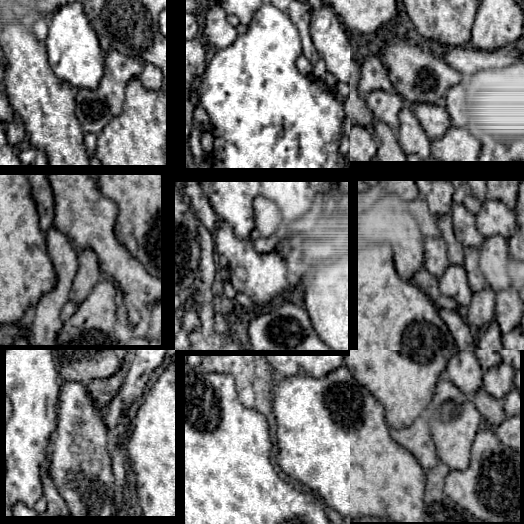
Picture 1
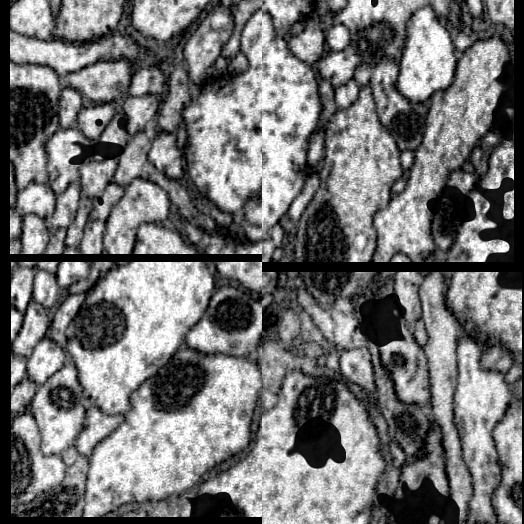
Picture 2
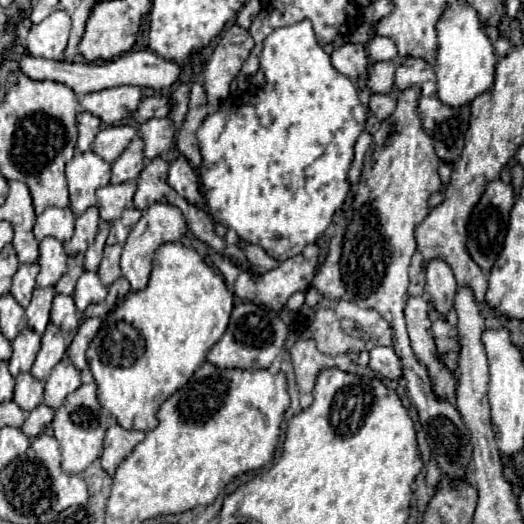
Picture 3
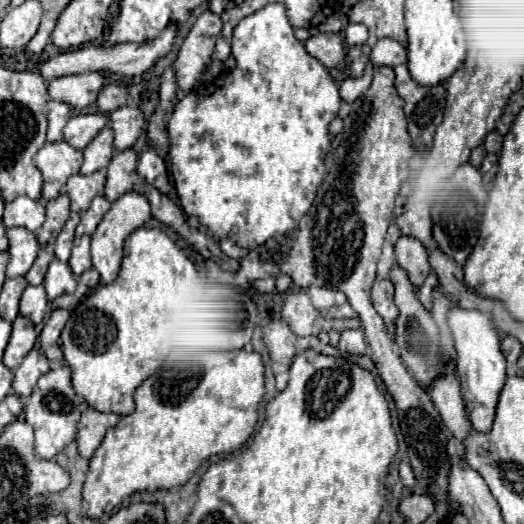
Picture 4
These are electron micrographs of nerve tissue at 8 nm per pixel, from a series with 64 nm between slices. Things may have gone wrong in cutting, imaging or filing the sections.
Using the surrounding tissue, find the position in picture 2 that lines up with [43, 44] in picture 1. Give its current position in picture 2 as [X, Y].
[458, 67]

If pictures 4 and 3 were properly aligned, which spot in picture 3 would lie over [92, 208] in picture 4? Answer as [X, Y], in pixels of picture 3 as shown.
[121, 221]

